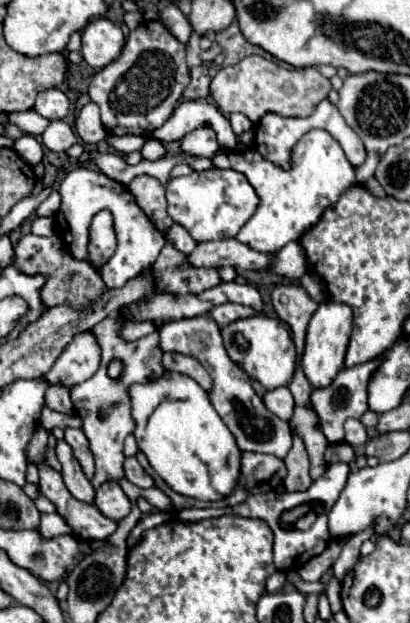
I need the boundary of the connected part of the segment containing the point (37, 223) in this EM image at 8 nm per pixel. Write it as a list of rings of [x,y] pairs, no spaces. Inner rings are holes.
[[[37,216],[37,218],[33,220],[31,232],[33,232],[35,236],[53,236],[53,234],[55,234],[55,232],[53,232],[53,218]]]

